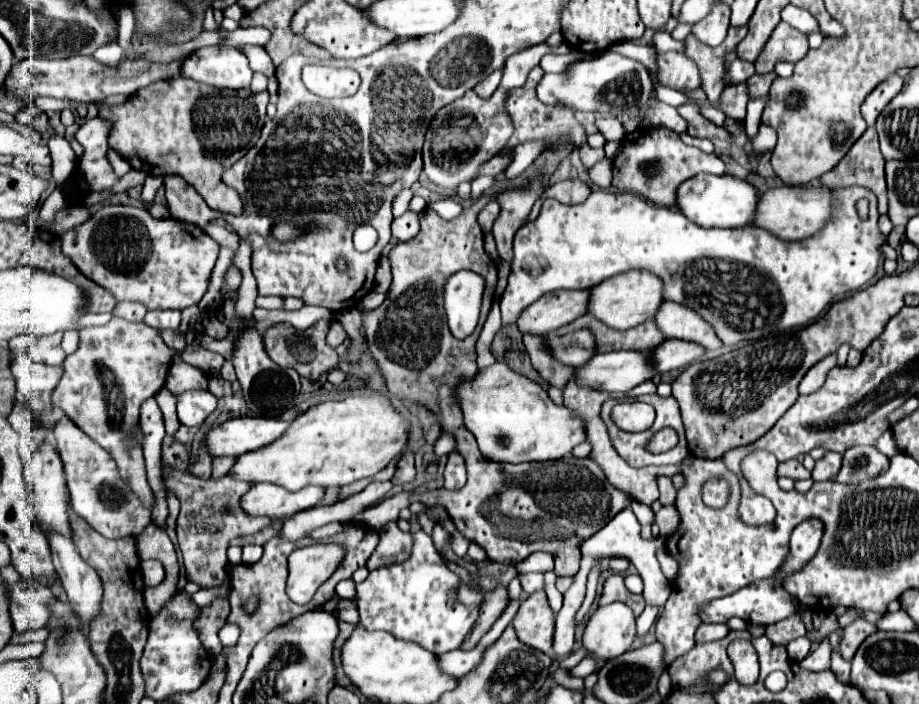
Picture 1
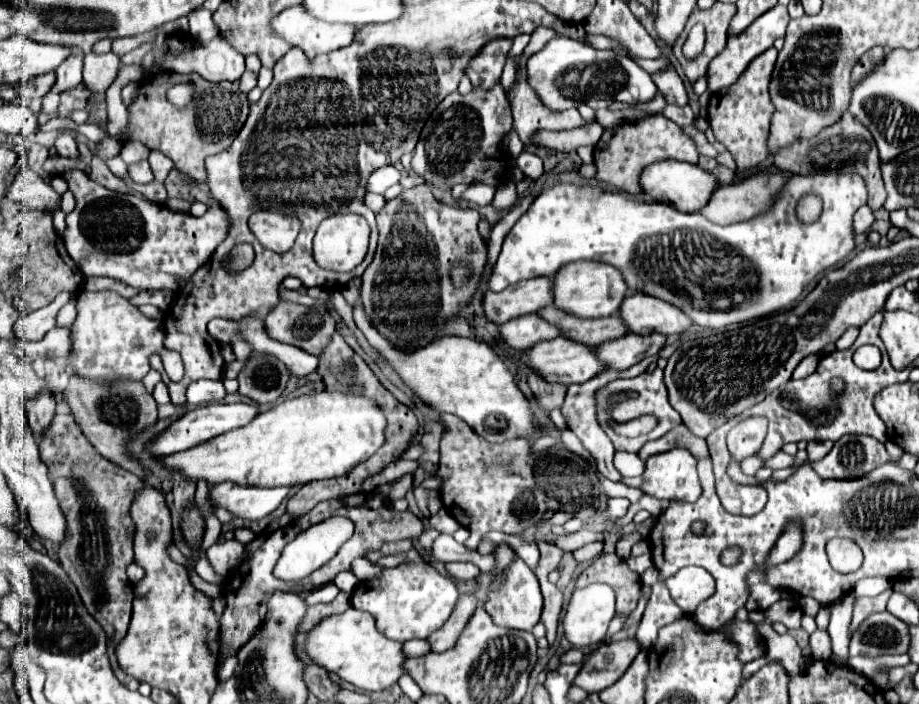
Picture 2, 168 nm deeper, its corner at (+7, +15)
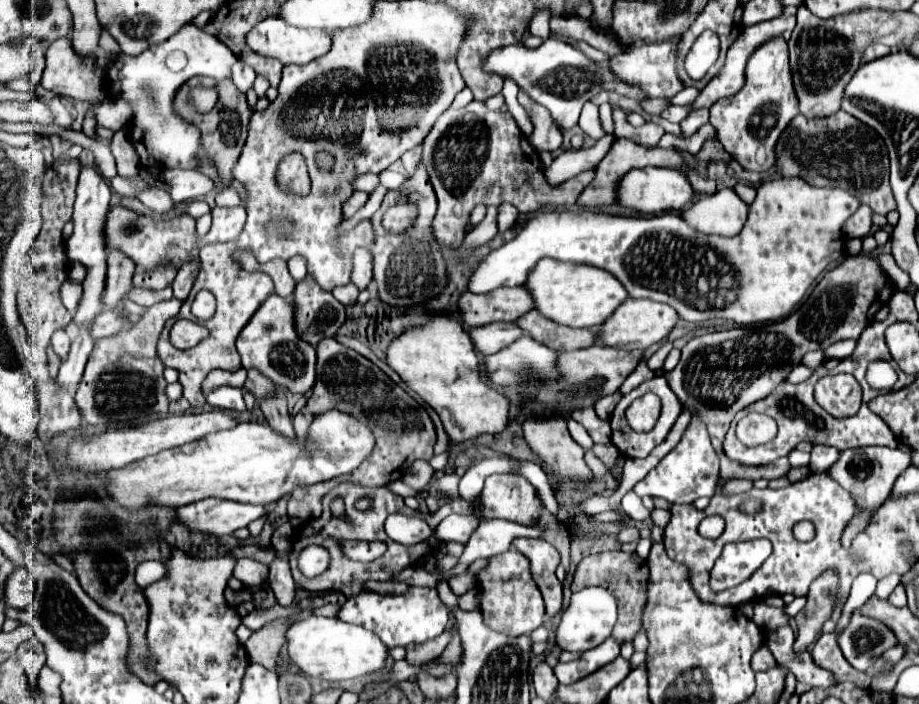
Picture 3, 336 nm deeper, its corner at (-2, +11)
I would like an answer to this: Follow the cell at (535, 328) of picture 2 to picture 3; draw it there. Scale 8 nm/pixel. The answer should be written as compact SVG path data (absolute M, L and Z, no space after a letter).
M497 322L481 328L471 328L469 336L477 344L477 350L489 356L519 340L523 336L523 330L515 322Z

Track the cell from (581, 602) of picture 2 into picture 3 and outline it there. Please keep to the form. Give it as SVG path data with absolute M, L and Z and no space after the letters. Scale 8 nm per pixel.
M583 588L581 592L571 596L571 604L563 612L561 624L557 628L557 646L561 650L571 650L571 652L591 650L611 636L615 622L617 622L615 596L605 588Z

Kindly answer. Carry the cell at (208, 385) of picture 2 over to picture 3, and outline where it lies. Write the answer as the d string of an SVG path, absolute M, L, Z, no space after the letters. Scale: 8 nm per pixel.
M217 386L217 388L209 390L207 404L215 406L215 408L225 408L225 410L239 410L239 412L245 410L241 390L233 388L233 386Z

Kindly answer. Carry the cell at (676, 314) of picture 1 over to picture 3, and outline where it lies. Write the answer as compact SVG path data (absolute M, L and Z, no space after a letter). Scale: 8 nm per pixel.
M627 298L625 304L621 304L617 312L613 312L613 316L609 316L609 320L605 320L605 324L601 326L601 346L625 348L625 350L635 350L635 348L647 350L651 344L663 342L677 326L679 320L681 316L675 312L675 308L669 308L669 304Z

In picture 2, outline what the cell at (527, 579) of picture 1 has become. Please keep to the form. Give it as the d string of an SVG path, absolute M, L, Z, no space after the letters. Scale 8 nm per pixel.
M438 536L432 544L432 558L440 560L440 562L472 562L476 564L482 572L492 570L494 566L494 558L492 556L482 556L476 550L468 550L462 544L458 544L452 536Z

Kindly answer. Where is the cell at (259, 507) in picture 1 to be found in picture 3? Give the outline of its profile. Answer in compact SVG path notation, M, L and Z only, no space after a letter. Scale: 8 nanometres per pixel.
M205 498L177 510L179 522L183 522L187 528L213 536L233 534L237 528L245 528L249 522L261 516L265 516L265 506L221 498Z

